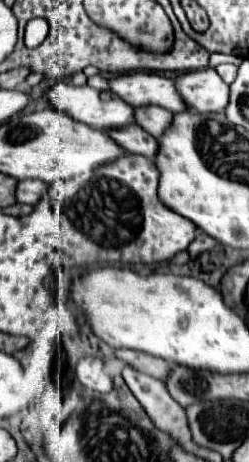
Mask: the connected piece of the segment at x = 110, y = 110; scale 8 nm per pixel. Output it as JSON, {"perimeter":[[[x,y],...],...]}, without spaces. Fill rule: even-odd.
{"perimeter":[[[58,82],[46,90],[46,98],[56,110],[66,112],[70,118],[84,122],[88,126],[100,128],[100,130],[120,128],[120,126],[126,126],[132,122],[132,106],[124,104],[124,100],[120,100],[118,96],[114,96],[108,90],[100,92],[100,90],[94,90],[90,86],[74,86],[70,82]]]}

